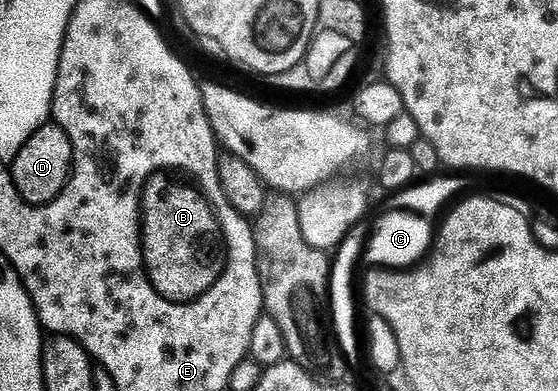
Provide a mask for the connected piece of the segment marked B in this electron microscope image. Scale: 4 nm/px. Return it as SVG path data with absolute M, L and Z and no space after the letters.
M161 172L148 179L144 184L142 191L142 249L144 251L144 269L148 272L148 279L151 280L153 288L155 288L162 297L171 302L194 302L197 298L201 298L206 292L210 292L210 288L214 288L214 284L220 279L221 267L219 265L212 266L212 262L208 258L204 258L208 254L208 249L212 246L212 237L221 233L220 223L218 221L217 211L211 202L195 185L183 186L180 182L175 182L172 178L167 178L167 173Z

